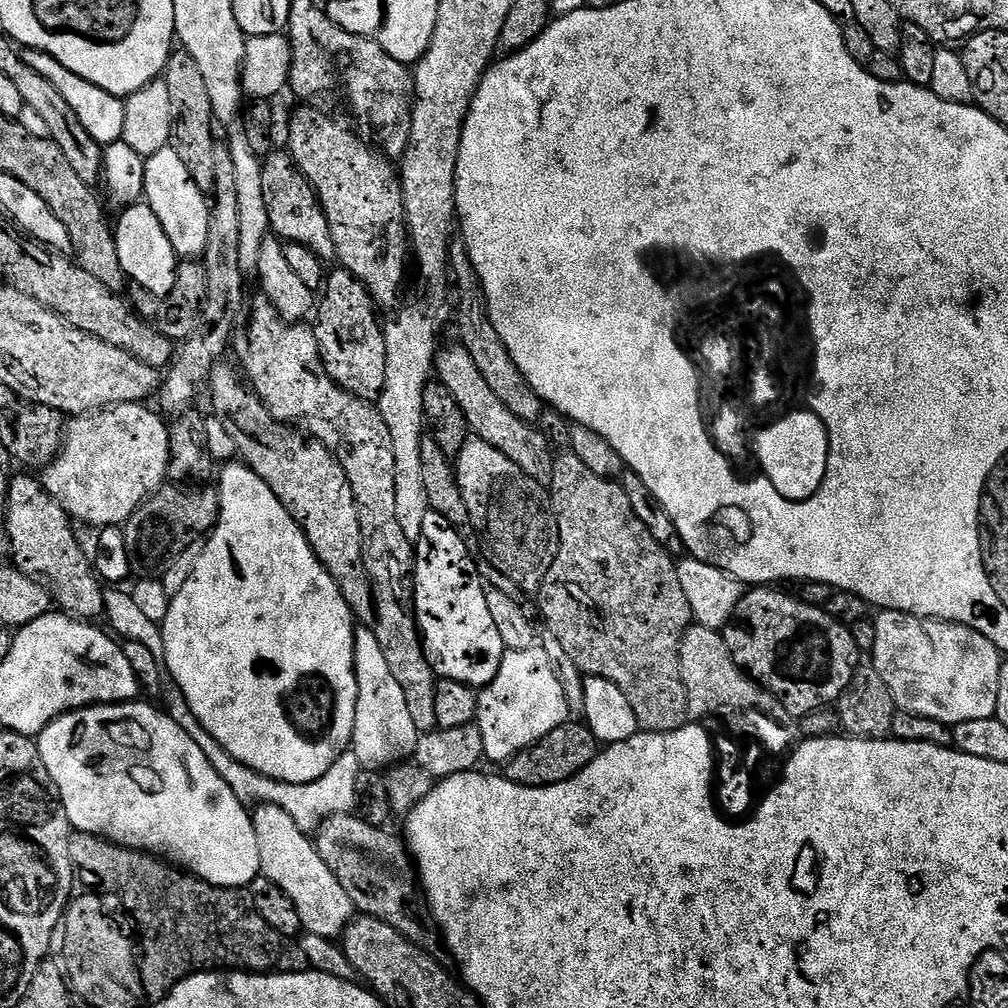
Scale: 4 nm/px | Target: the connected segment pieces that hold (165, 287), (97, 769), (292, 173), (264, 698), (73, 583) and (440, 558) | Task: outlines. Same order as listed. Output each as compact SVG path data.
M146 202L129 205L120 221L115 221L115 242L118 246L118 258L127 279L132 279L152 295L167 299L176 285L177 272L180 265L179 257L173 249L171 240L166 236L158 216Z
M129 702L127 704L93 704L90 708L78 708L68 712L64 716L57 716L40 731L38 743L40 757L50 774L50 778L56 784L56 792L64 803L66 814L70 818L72 828L78 832L89 832L92 836L100 836L111 844L120 844L123 848L135 848L136 851L151 854L157 858L163 858L181 869L187 870L199 880L205 880L207 884L213 884L219 888L243 889L251 885L257 876L261 875L260 855L258 854L258 838L252 825L252 817L249 809L222 782L222 778L210 766L206 758L201 741L196 741L182 725L176 720L171 720L164 712L151 708L141 702Z
M287 150L272 152L263 157L264 198L268 202L268 223L271 231L281 241L301 244L315 252L321 260L336 260L336 243L328 215L312 189L312 183L300 173L300 168L292 161L292 153Z
M228 462L223 465L222 471L219 473L218 491L220 494L220 519L216 521L216 527L214 531L207 537L206 543L203 545L202 551L198 559L196 559L196 565L194 570L190 574L190 578L186 582L186 586L182 586L182 590L177 596L171 597L171 604L169 606L169 612L166 614L166 618L162 623L162 631L164 633L164 649L166 650L166 668L172 671L172 676L176 679L178 687L184 691L184 700L188 703L189 708L193 714L196 715L197 720L208 731L207 735L217 741L217 743L225 748L234 758L238 758L238 762L242 762L246 766L250 766L258 774L263 776L269 776L275 780L281 780L287 784L305 784L306 782L314 782L318 778L322 778L326 774L326 770L330 770L330 766L334 766L334 762L343 752L349 751L352 742L352 731L354 730L354 722L356 721L356 703L360 695L358 694L358 682L356 681L356 637L354 635L354 613L352 607L346 602L346 598L340 592L339 586L336 585L336 579L328 573L323 564L320 563L319 558L315 554L315 550L312 548L312 543L308 541L303 529L300 528L300 524L292 513L288 510L288 505L283 504L279 497L276 496L274 490L270 488L267 482L263 480L254 469L249 468L247 463L244 462Z
M13 475L9 486L7 526L7 547L12 550L11 563L27 576L47 582L54 593L55 603L67 615L85 622L95 621L95 616L105 615L105 589L94 571L93 561L76 541L76 532L72 529L74 524L68 513L45 490L37 477L35 480L32 476Z
M429 511L424 517L421 531L423 543L418 548L419 559L416 561L414 573L414 607L416 622L420 626L420 638L424 641L424 652L428 655L430 666L435 670L437 677L462 682L477 690L482 689L494 682L506 651L502 634L498 632L498 626L494 624L490 606L486 602L486 584L480 581L480 572L468 553L467 542L460 537L461 529L457 525L449 522L442 514Z

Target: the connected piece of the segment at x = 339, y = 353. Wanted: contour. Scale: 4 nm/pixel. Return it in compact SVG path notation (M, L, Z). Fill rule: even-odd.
M336 270L326 280L324 301L319 301L320 317L314 331L320 343L320 359L334 383L341 384L350 394L372 402L386 386L385 325L376 317L378 305L366 286L349 272Z

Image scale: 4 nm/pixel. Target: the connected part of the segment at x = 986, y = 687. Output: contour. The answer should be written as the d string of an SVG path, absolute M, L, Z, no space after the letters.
M881 611L875 617L877 637L870 653L871 667L886 682L897 709L922 718L934 718L938 722L955 726L974 718L993 718L998 706L998 678L1002 653L990 638L964 624L952 624L949 620L931 620L928 616L912 616L908 612Z

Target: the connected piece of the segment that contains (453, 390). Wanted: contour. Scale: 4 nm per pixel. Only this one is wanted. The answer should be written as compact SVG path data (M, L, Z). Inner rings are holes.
M453 342L449 348L441 347L436 353L434 365L435 375L439 383L448 388L450 394L454 396L455 402L462 408L466 416L466 422L471 428L471 435L478 440L490 442L494 450L502 450L514 466L518 466L530 478L534 478L538 483L545 486L552 482L552 461L554 452L548 449L548 440L536 429L535 423L517 418L512 411L503 404L490 390L490 385L486 383L486 378L482 378L482 370L474 366L474 358L459 343Z

